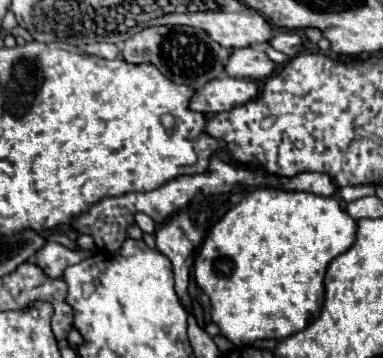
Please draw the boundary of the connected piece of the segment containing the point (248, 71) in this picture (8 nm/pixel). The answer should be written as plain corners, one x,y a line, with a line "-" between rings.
240,48
232,50
230,60
226,62
226,74
234,78
264,80
278,70
278,64
272,62
262,48

